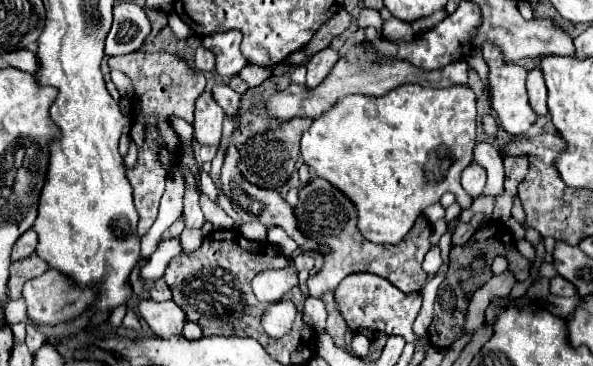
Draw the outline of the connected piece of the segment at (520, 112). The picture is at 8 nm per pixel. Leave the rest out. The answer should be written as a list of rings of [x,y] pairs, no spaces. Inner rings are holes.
[[[484,42],[482,44],[482,56],[490,68],[490,74],[488,74],[488,86],[490,86],[490,102],[492,102],[492,108],[496,110],[498,114],[498,122],[500,126],[514,134],[514,136],[522,136],[528,132],[530,124],[534,122],[536,114],[532,112],[530,108],[530,102],[528,102],[528,94],[526,94],[526,70],[516,66],[516,64],[508,64],[504,60],[504,54],[502,50],[496,46],[496,44],[490,44],[490,42]]]

